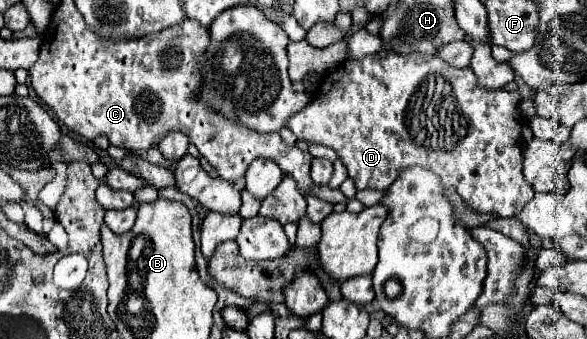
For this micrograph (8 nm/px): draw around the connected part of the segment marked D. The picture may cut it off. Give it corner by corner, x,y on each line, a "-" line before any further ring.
424,54
366,56
362,60
346,60
338,68
326,72
310,104
288,118
286,126
294,130
298,140
324,144
338,152
346,162
348,174
358,190
384,190
394,182
394,174
402,166
420,164
434,170
448,190
456,190
462,200
476,212
494,212
500,218
512,218
534,196
532,186
522,174
522,112
520,92
486,90
478,84
470,66
454,68
442,58

